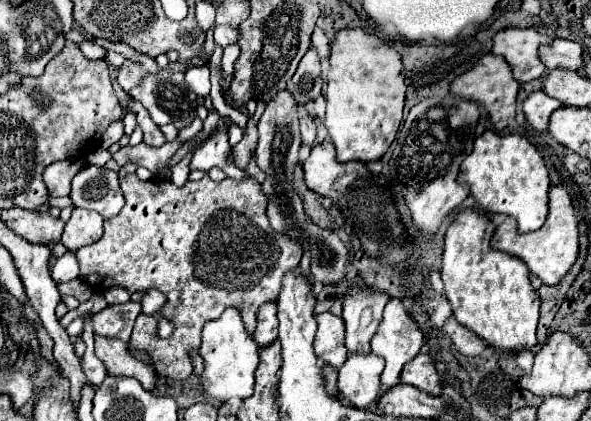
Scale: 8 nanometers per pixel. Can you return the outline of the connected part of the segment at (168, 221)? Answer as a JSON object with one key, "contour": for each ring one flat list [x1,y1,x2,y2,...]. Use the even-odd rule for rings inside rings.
{"contour":[[130,173,122,177,120,187,126,205,116,217,104,221,102,239,78,249,76,253,80,263,80,279,94,291,106,291,112,287,122,287,128,293,152,287,160,289,168,299,166,305,156,315,140,315,136,319,128,345,132,349,148,353,158,375,170,379,188,379,194,369,190,351,200,347,202,325,210,319,220,317,226,307,236,307,240,309,248,335,254,335,258,307,262,303,278,299,280,281,288,269,298,269,302,247,284,231,274,231,270,227,266,217,268,197,264,197,264,191,254,177,248,177,244,181,224,179,220,183,214,183,208,175,204,175,200,181,188,181,186,185,176,187,168,179,156,177,150,181,140,181,136,173],[162,317,174,325,172,335,166,339,158,335,158,321]]}

